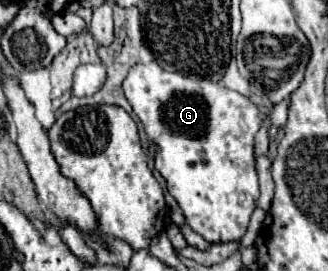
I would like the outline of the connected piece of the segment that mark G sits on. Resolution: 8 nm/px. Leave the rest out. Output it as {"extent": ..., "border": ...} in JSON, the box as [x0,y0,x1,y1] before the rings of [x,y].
{"extent":[123,62,265,244],"border":[[[157,62],[133,66],[123,90],[157,146],[155,170],[165,178],[185,222],[211,244],[239,240],[259,198],[253,154],[253,138],[265,118],[259,108],[235,90],[167,72]]]}

